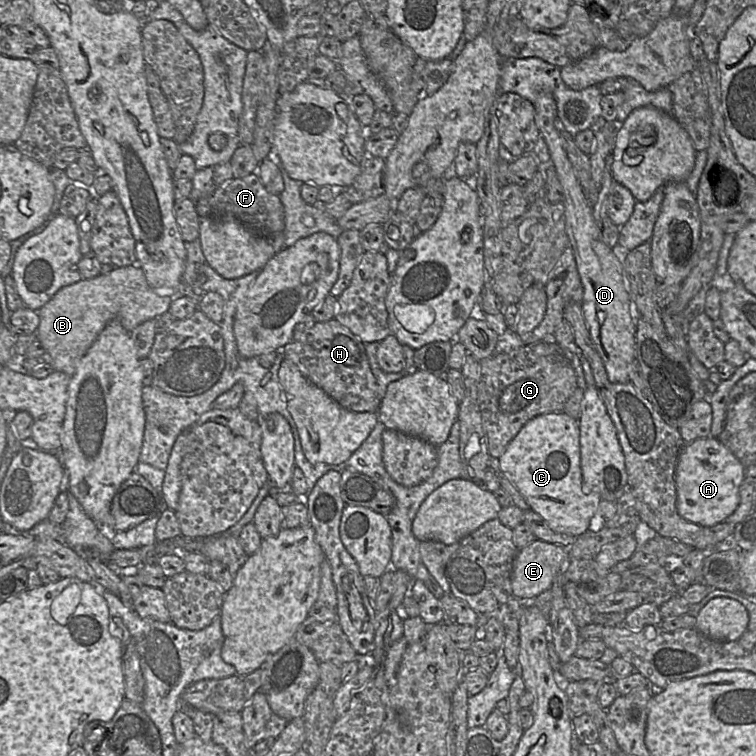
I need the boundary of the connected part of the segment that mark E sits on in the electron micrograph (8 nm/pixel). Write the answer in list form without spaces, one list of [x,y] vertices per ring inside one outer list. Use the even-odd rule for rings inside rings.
[[[534,540],[518,551],[512,566],[512,596],[522,602],[530,602],[552,586],[559,571],[569,562],[568,548]]]

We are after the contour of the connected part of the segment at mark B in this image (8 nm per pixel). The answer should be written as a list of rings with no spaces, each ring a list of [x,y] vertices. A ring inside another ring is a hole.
[[[140,266],[115,268],[109,274],[82,279],[59,289],[37,311],[40,323],[36,335],[50,357],[54,370],[73,376],[79,360],[110,321],[118,320],[131,332],[139,324],[168,312],[171,303],[170,296],[155,293]]]

